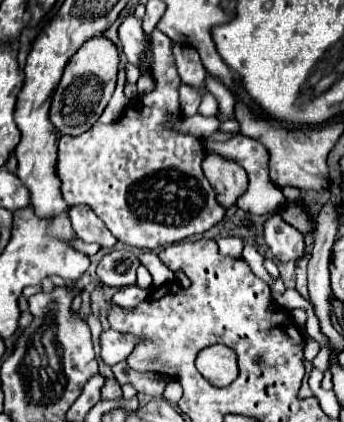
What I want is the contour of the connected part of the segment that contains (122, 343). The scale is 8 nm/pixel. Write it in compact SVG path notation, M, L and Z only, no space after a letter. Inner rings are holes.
M108 329L100 335L102 359L110 367L120 361L126 361L126 357L134 351L134 345L138 345L138 339L130 337L130 333L118 333L114 329Z

